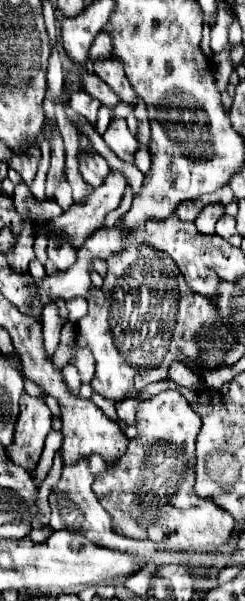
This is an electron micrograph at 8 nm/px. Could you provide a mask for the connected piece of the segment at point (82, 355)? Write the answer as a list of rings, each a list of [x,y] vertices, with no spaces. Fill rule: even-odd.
[[[77,348],[75,350],[75,358],[71,360],[71,364],[77,366],[77,370],[81,374],[81,380],[89,382],[89,376],[93,376],[93,372],[95,372],[95,360],[93,360],[91,352]]]

